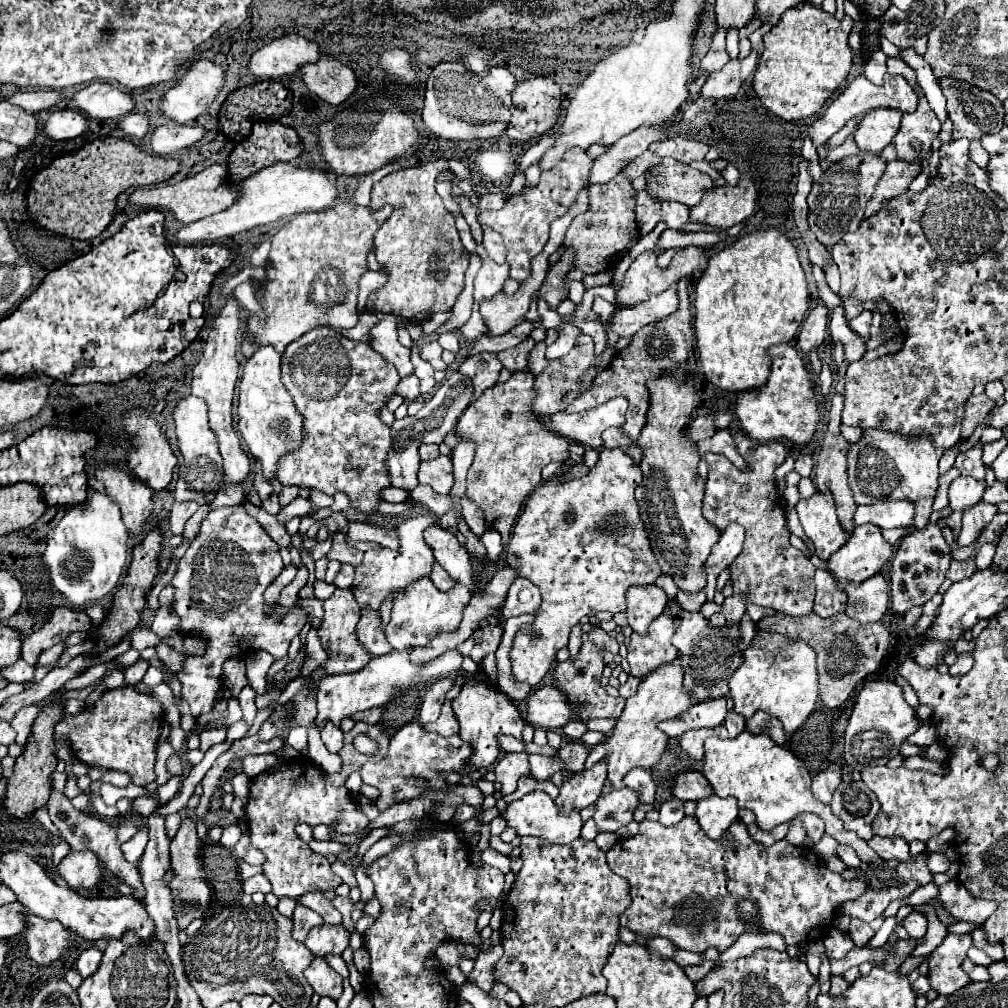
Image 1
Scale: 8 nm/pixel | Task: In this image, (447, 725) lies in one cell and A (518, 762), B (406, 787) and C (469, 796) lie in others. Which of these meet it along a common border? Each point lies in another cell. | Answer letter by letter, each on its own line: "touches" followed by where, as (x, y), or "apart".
A: apart
B: touches (436, 733)
C: apart

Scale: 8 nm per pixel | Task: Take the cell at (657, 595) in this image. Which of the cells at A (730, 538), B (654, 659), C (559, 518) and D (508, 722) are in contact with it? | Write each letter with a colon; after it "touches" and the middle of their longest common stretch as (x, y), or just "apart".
A: apart
B: touches (648, 625)
C: touches (634, 586)
D: apart

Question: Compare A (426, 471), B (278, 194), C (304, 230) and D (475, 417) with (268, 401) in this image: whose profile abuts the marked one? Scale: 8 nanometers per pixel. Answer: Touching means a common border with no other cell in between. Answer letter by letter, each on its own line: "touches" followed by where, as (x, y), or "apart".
A: apart
B: apart
C: touches (272, 346)
D: apart

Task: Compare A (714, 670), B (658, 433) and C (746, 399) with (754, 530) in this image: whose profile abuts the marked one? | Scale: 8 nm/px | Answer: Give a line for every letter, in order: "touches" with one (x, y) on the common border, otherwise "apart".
A: touches (743, 594)
B: touches (702, 507)
C: touches (758, 439)

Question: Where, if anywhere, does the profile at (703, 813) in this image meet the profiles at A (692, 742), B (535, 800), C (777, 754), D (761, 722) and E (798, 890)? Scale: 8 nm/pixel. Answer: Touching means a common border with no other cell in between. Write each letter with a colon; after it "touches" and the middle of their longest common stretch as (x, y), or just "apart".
A: apart
B: apart
C: touches (726, 797)
D: apart
E: touches (708, 835)

